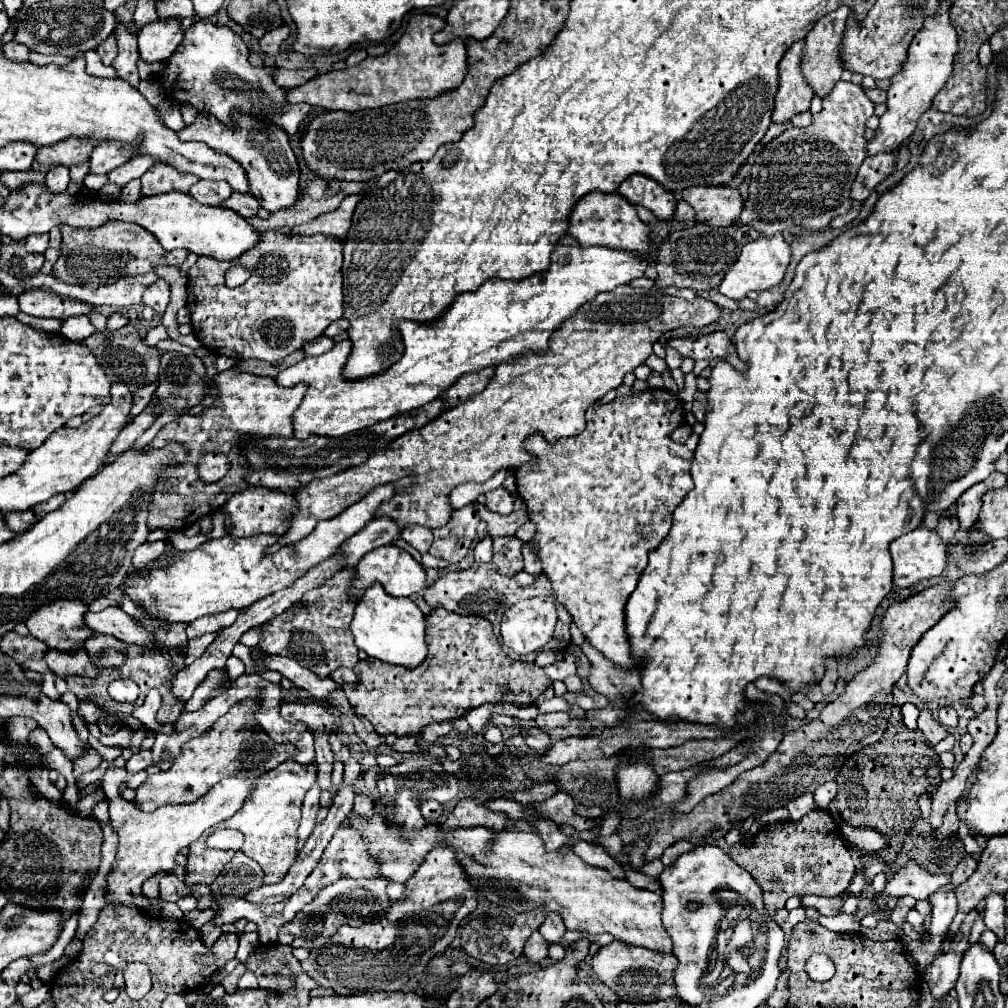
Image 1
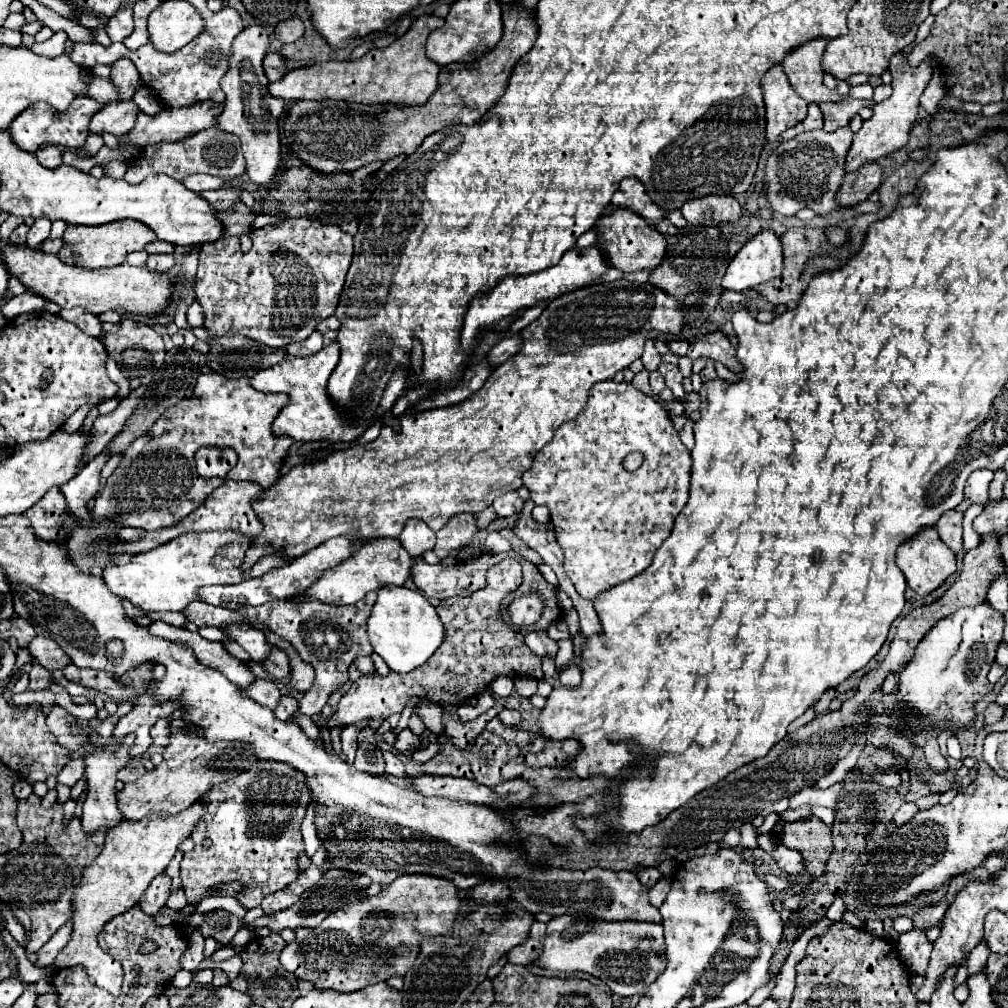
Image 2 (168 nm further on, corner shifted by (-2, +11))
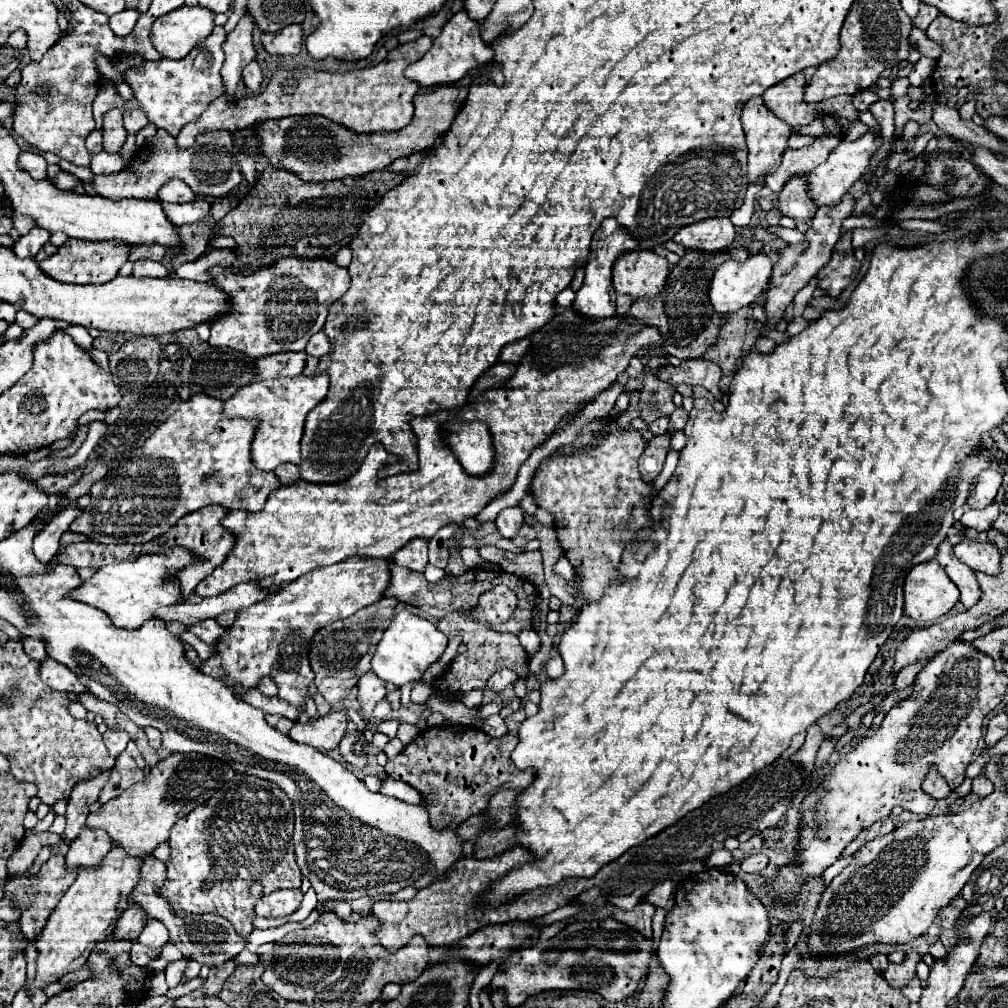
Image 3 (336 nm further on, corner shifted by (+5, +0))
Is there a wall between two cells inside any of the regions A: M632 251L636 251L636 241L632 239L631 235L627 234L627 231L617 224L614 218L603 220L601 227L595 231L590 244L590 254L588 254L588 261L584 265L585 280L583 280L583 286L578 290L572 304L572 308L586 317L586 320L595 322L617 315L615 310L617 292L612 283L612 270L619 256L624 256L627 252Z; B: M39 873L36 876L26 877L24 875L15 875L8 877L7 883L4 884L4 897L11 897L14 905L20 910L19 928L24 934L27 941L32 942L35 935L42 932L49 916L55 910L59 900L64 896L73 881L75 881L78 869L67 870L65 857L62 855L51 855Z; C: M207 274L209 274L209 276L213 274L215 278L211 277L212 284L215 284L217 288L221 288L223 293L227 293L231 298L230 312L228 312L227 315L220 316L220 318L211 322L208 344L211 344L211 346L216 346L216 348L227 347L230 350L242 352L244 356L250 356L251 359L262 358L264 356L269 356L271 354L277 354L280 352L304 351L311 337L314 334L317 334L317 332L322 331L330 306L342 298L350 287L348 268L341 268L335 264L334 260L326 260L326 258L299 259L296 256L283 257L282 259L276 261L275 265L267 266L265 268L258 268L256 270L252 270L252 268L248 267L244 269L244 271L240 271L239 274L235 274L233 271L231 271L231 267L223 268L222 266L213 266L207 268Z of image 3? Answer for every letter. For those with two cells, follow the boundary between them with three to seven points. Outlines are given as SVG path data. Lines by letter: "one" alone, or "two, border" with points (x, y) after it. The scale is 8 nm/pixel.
A: one
B: one
C: one

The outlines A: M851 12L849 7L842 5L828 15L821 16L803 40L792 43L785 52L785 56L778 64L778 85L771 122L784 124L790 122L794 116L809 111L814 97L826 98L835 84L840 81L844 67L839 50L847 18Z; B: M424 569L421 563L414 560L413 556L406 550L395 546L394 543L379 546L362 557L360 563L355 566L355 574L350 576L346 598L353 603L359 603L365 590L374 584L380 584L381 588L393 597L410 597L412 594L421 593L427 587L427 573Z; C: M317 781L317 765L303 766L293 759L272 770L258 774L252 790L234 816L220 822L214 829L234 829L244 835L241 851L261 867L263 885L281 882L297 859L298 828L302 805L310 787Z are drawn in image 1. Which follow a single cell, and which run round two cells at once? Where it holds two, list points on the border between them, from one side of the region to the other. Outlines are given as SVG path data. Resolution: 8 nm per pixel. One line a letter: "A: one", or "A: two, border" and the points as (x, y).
A: two, border (803, 40), (799, 67), (803, 79), (815, 96)
B: one
C: one

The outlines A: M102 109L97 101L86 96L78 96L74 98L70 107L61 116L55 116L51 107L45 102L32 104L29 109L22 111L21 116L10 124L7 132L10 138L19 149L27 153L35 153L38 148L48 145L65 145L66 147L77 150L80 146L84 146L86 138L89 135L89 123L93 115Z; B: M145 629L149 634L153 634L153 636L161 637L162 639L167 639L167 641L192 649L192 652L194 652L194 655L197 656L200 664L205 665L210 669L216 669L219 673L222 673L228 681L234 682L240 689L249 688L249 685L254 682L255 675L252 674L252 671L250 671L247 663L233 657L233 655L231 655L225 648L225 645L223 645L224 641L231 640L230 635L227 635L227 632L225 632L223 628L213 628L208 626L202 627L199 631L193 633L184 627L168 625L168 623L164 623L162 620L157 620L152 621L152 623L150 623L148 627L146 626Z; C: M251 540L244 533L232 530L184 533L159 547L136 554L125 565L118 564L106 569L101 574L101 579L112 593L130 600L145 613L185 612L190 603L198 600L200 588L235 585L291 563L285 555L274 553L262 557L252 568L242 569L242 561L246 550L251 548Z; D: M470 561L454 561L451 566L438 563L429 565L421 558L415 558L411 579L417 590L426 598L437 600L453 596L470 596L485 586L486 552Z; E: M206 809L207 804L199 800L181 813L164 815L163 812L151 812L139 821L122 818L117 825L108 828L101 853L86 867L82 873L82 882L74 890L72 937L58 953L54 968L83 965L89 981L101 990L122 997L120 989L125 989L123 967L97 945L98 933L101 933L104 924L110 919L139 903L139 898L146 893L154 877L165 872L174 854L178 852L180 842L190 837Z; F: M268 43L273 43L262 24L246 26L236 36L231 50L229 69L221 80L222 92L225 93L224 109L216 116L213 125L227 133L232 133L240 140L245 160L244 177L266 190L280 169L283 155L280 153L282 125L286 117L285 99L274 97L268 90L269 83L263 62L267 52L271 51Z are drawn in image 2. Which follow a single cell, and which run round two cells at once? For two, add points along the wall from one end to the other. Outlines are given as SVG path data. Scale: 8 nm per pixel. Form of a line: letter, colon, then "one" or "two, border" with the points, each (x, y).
A: one
B: two, border (196, 632), (206, 639), (222, 642)
C: one
D: one
E: one
F: one

